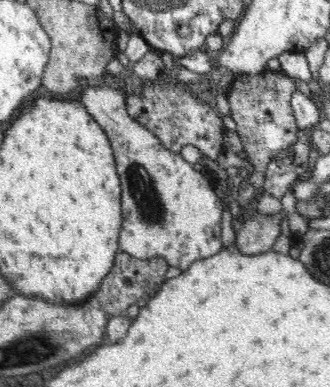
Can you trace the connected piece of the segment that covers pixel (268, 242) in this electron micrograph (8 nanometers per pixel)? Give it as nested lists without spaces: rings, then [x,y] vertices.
[[[246,214],[246,224],[240,232],[236,232],[238,250],[244,258],[262,258],[274,252],[276,238],[280,236],[280,220],[286,214],[264,218]]]

